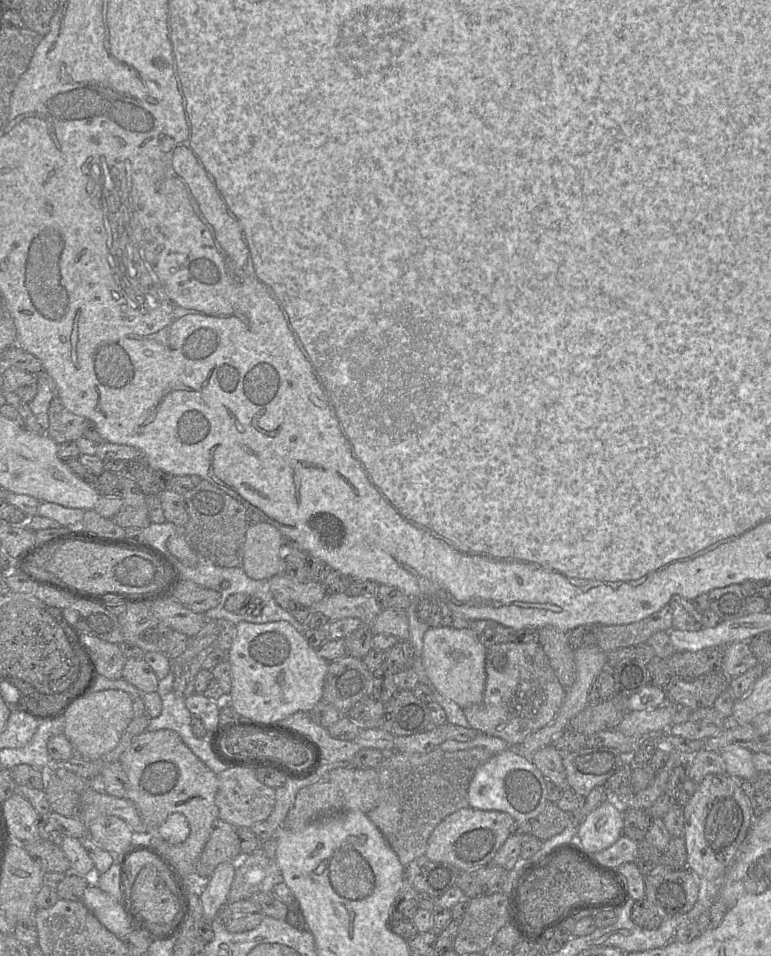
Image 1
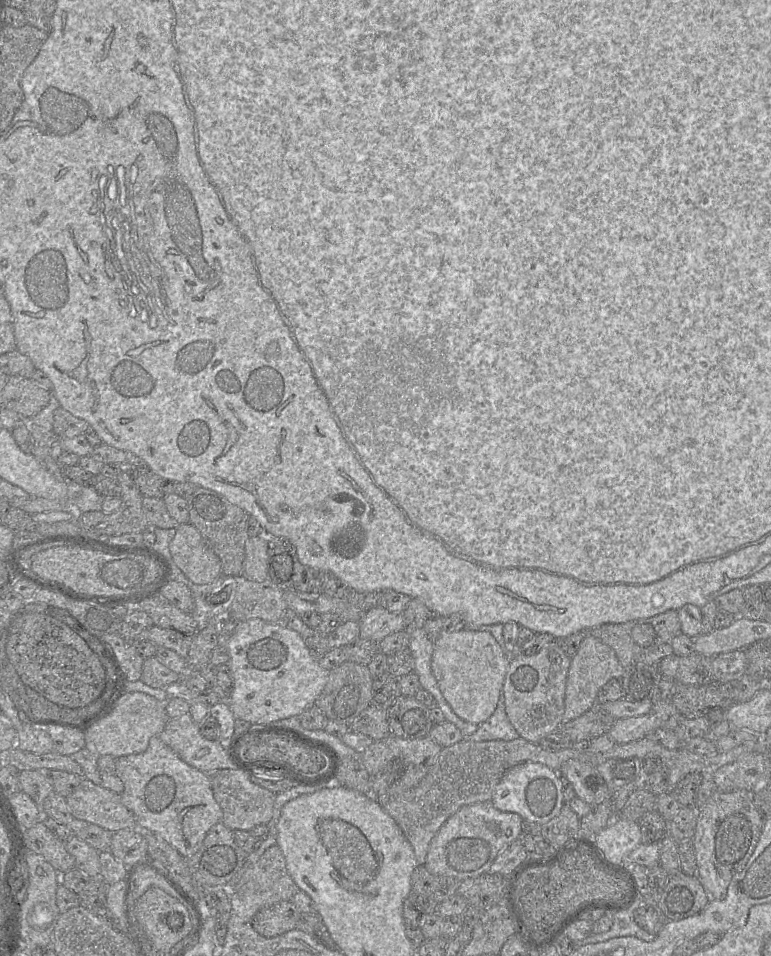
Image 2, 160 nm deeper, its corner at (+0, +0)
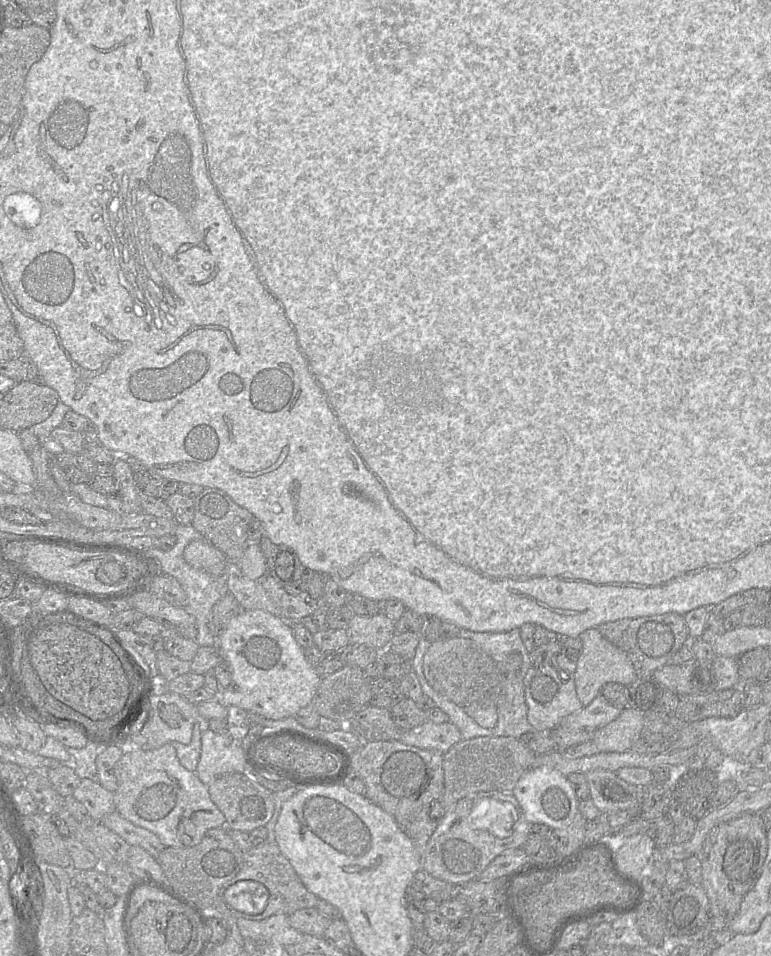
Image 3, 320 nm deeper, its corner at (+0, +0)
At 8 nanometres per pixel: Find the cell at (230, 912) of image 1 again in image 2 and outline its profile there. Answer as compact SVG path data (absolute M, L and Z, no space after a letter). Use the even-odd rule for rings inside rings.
M279 901L257 912L252 920L254 930L265 938L297 928L299 911L291 901Z

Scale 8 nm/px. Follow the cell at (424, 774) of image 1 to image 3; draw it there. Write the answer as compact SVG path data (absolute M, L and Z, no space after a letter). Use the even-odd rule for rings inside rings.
M475 737L461 739L443 754L443 793L430 809L430 816L439 821L460 799L480 792L512 793L517 781L534 765L536 754L514 737Z

